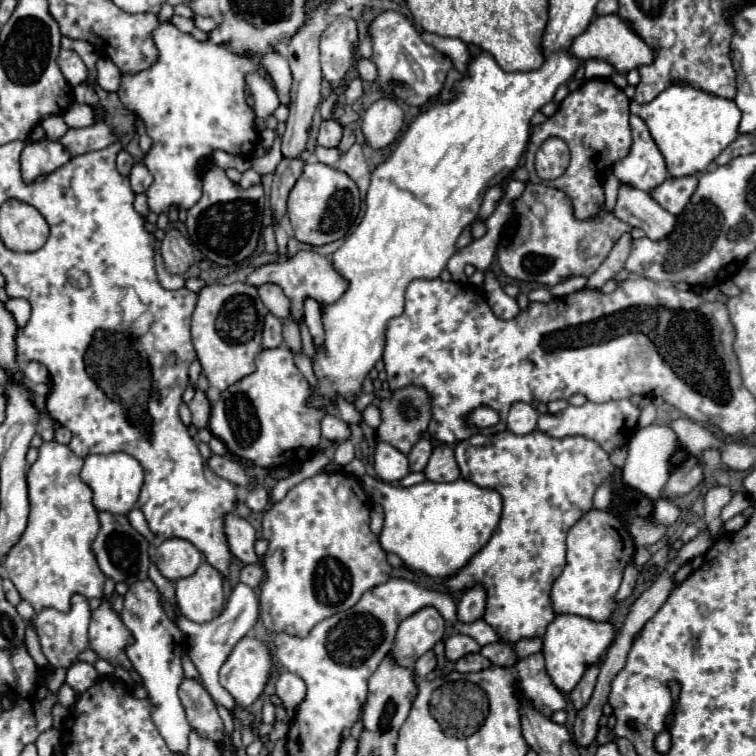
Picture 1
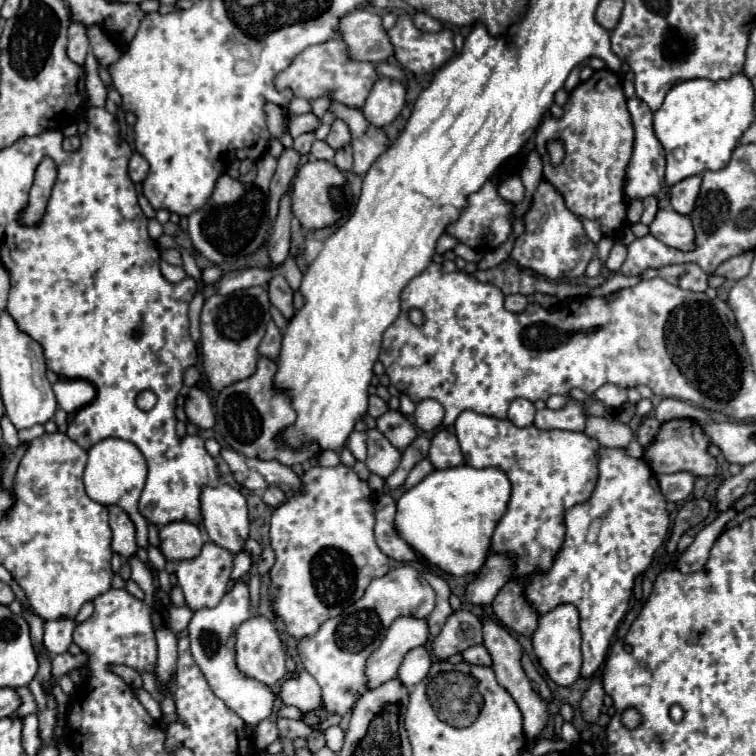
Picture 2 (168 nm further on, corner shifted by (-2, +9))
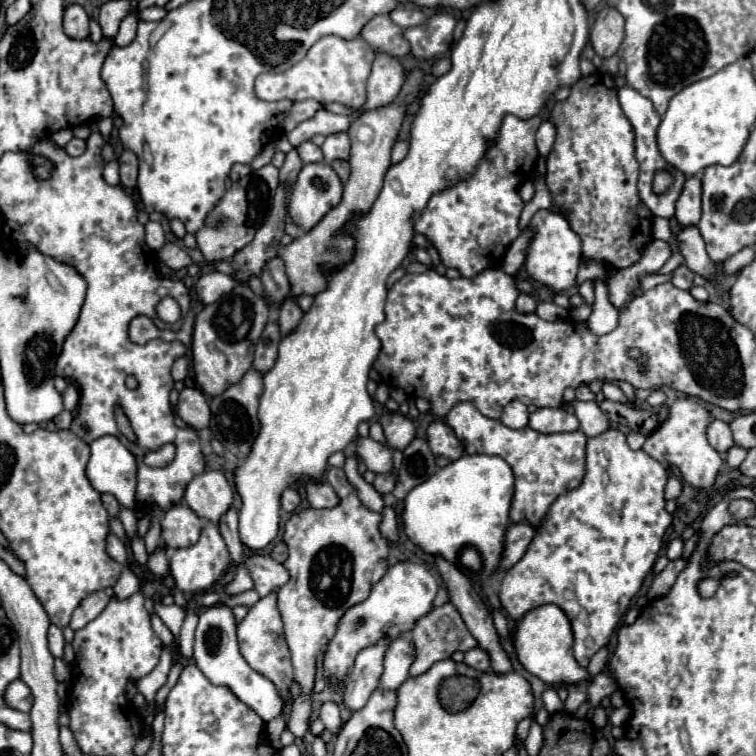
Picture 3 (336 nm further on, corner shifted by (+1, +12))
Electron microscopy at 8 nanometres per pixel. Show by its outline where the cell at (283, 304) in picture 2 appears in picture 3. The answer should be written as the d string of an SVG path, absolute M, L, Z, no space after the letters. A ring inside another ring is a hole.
M287 296L281 306L279 306L279 326L281 326L281 332L283 336L289 334L301 320L303 316L303 310L297 306L295 298L293 296Z

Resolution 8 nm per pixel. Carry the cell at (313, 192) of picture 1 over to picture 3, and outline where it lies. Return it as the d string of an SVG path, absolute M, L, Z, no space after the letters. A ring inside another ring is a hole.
M305 164L291 188L287 212L295 224L309 232L339 204L341 192L343 184L329 164Z

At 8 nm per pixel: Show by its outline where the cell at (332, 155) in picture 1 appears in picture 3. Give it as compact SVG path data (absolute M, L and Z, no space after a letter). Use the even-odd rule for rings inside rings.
M305 142L305 144L301 144L297 150L299 150L299 156L301 156L303 164L323 162L323 152L321 152L321 148L315 146L313 142Z

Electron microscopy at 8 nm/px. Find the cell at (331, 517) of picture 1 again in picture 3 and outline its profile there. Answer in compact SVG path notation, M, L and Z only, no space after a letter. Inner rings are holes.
M327 468L325 480L333 486L333 490L339 496L339 504L333 508L305 508L299 514L293 514L285 522L283 542L287 544L289 558L283 562L287 568L291 580L279 588L277 592L277 608L285 626L285 640L291 650L295 680L301 684L301 694L293 702L291 720L287 722L287 730L301 738L309 730L309 716L311 716L311 688L313 688L313 676L315 676L315 658L319 652L325 650L325 644L333 638L333 632L337 630L337 620L343 616L347 608L353 604L365 600L369 596L371 586L385 574L387 570L387 556L389 556L389 544L379 534L379 520L381 514L369 510L357 496L357 490L349 484L345 472L341 468Z

